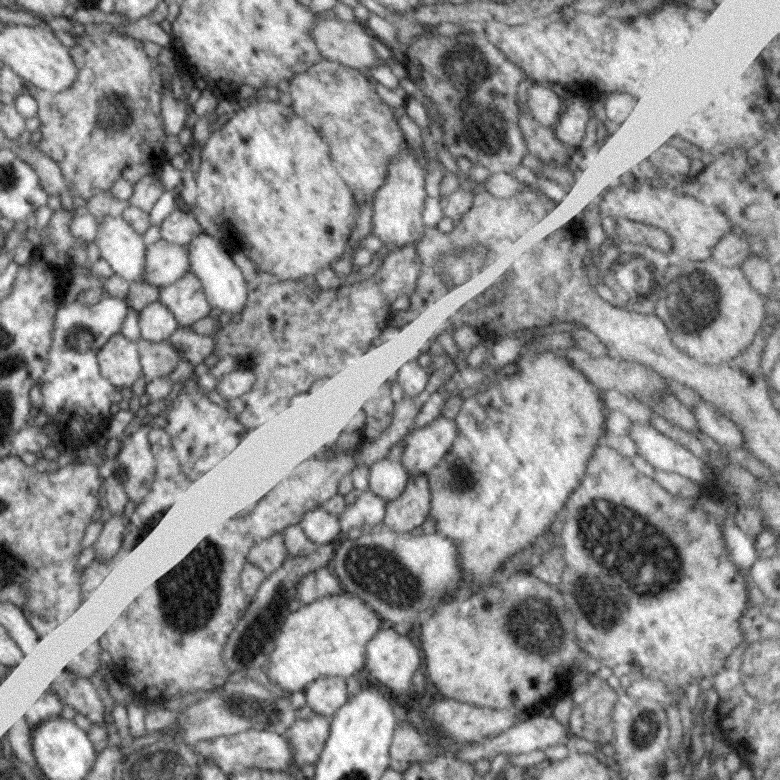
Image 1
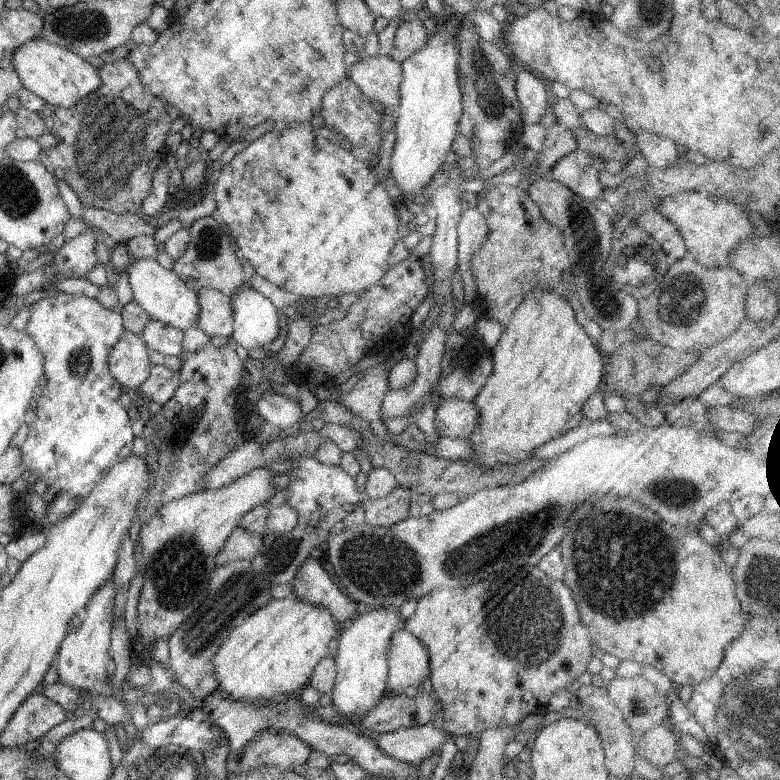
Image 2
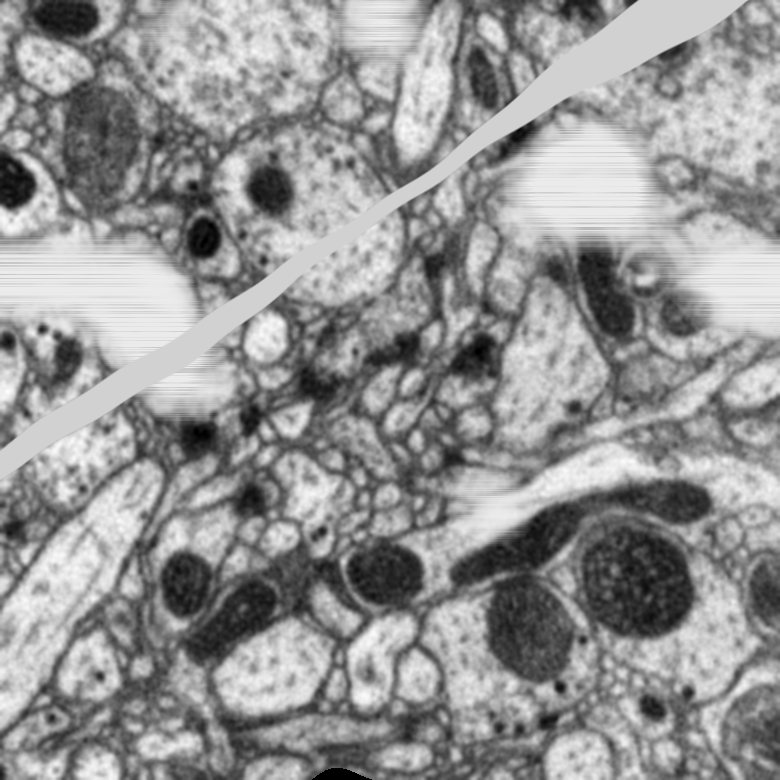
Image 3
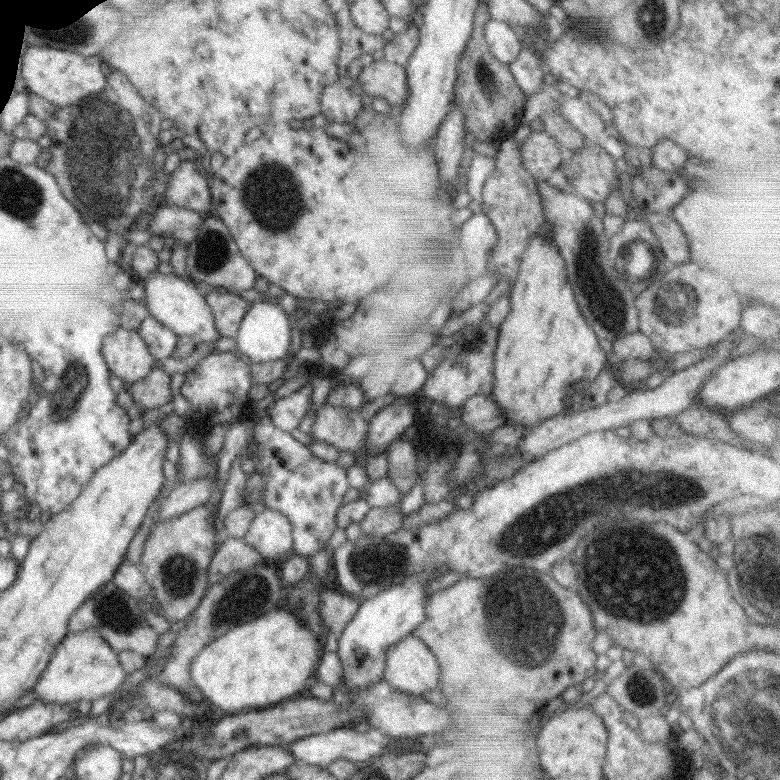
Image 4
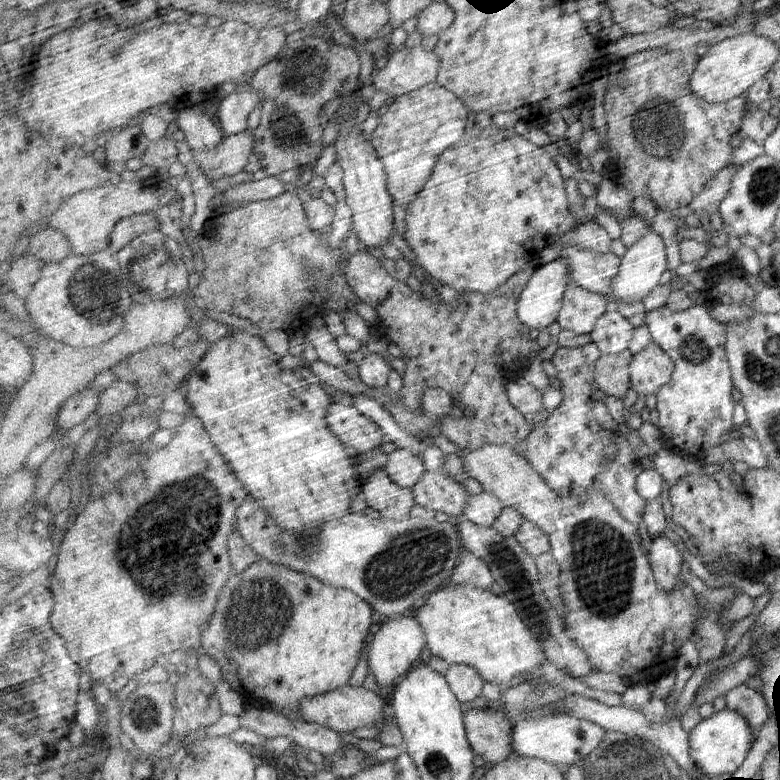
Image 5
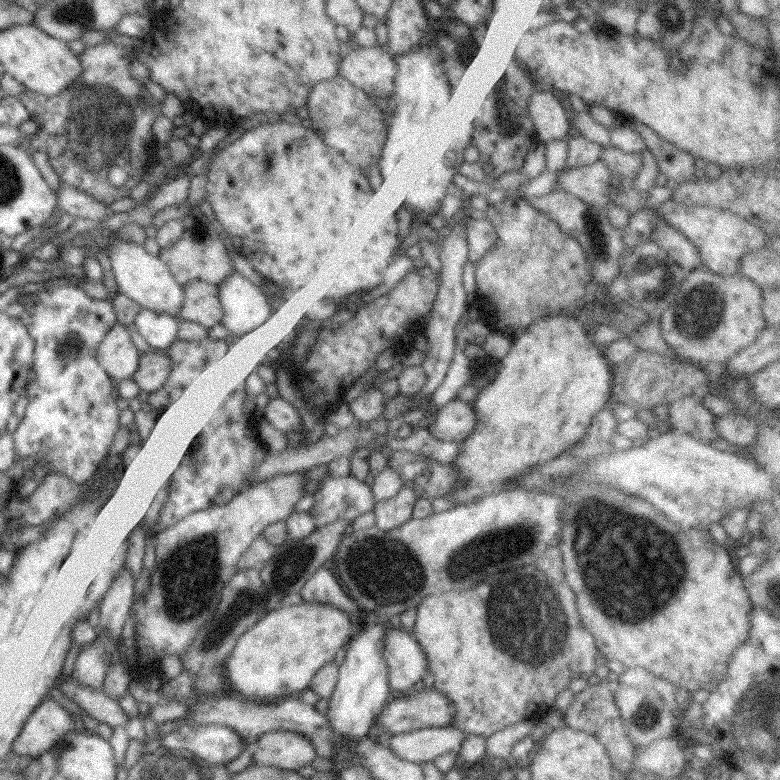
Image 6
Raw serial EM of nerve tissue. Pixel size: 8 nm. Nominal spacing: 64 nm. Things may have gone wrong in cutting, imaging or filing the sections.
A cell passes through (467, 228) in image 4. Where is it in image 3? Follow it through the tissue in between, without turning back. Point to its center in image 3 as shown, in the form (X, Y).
(481, 241)

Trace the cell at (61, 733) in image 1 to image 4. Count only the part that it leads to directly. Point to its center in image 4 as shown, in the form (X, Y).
(98, 766)

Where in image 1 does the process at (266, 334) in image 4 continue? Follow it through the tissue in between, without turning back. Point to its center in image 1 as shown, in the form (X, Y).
(221, 282)

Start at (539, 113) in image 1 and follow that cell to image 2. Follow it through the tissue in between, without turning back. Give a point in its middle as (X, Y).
(530, 91)

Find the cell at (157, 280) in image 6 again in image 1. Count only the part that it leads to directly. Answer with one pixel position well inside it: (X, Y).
(120, 245)

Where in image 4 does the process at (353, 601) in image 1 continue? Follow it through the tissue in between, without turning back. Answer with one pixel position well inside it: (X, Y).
(270, 661)

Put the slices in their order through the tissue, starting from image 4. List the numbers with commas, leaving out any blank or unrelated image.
4, 3, 2, 6, 5, 1

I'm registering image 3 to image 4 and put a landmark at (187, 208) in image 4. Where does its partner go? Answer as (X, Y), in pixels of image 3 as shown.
(181, 199)

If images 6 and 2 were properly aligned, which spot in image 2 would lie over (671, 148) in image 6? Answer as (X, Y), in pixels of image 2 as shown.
(652, 134)

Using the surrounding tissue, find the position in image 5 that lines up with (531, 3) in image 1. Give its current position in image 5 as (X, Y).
(241, 11)

